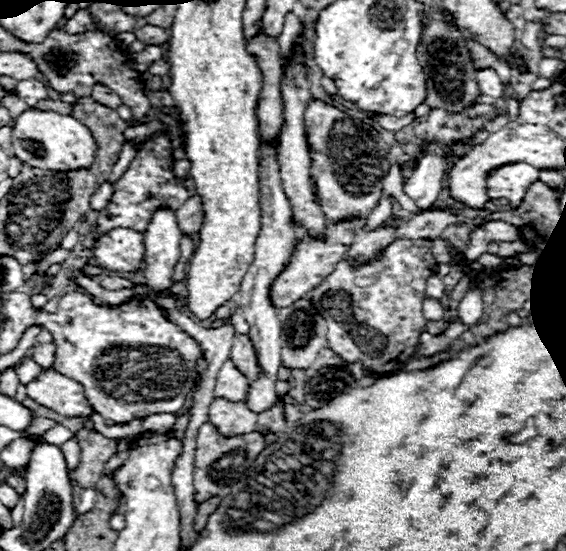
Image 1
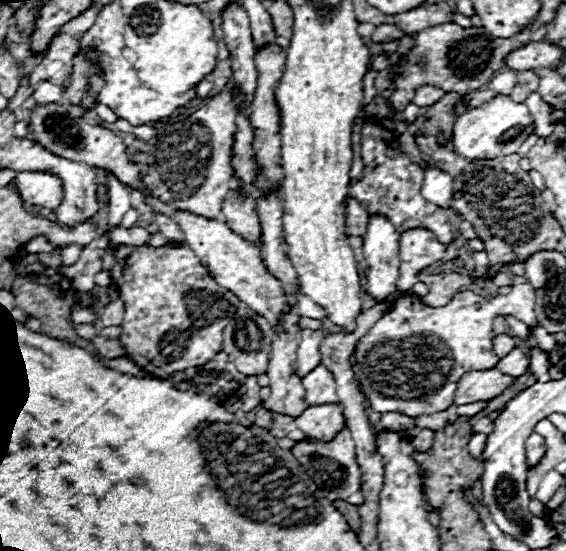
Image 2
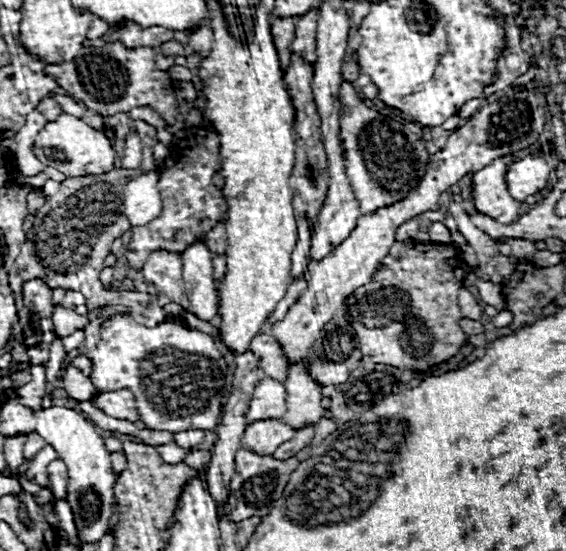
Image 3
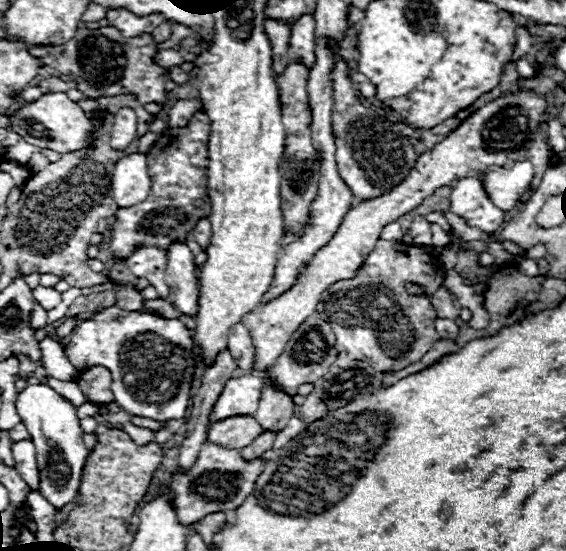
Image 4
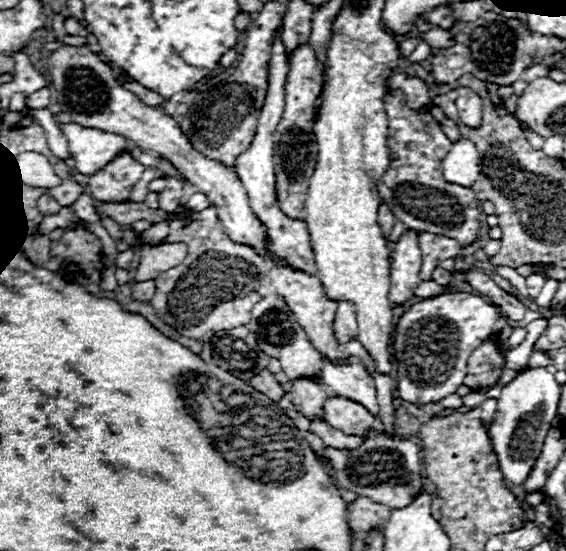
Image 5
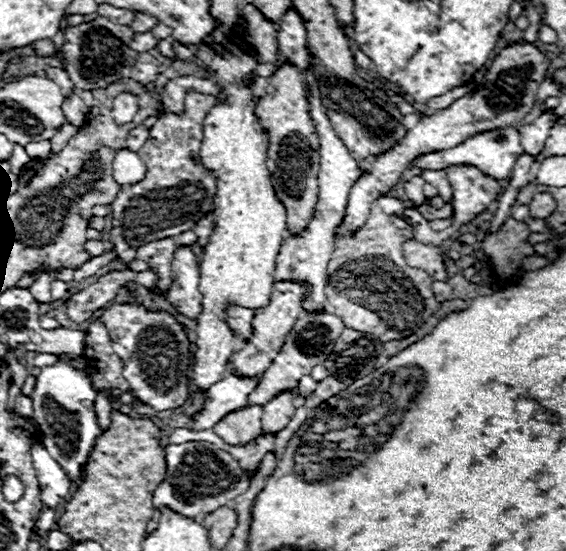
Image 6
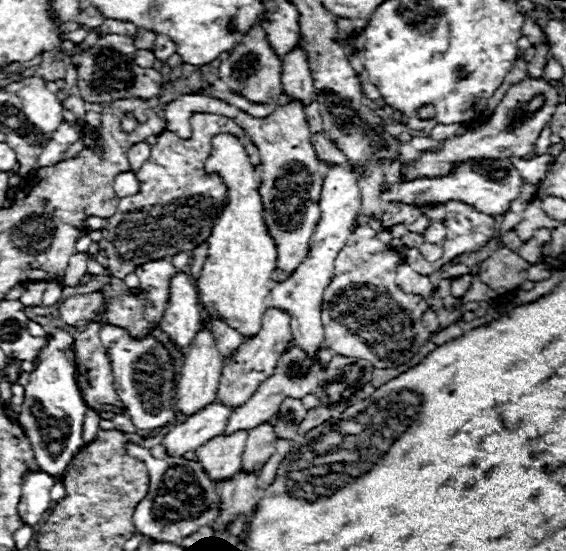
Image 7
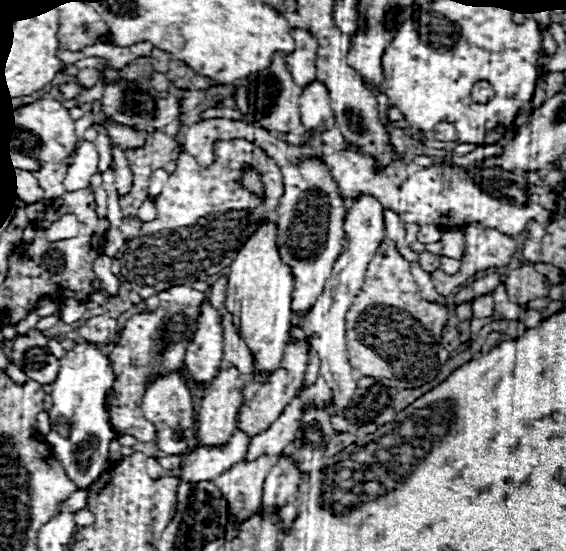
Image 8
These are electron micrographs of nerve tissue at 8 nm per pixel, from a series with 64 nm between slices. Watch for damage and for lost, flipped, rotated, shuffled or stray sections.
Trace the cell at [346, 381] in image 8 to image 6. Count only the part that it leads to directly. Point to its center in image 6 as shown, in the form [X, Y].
[305, 257]

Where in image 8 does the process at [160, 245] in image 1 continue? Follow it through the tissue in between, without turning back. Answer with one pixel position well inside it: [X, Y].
[205, 355]

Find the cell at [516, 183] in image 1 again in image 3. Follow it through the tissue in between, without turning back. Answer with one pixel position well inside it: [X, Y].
[532, 176]

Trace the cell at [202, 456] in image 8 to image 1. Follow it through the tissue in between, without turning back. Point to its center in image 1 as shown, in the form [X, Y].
[233, 384]

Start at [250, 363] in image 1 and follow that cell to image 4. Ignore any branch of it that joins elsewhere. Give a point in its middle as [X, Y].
[241, 346]

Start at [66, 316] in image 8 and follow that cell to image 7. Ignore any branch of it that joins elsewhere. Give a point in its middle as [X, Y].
[53, 294]

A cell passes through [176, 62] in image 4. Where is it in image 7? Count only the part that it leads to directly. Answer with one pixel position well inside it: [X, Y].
[146, 59]

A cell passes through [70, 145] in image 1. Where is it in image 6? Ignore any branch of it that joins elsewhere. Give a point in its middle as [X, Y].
[29, 111]

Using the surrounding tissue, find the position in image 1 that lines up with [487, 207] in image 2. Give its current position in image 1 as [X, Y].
[53, 215]

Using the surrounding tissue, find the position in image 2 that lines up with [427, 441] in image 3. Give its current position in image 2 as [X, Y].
[166, 442]

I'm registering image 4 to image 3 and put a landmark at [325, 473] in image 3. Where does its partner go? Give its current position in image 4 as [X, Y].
[295, 467]

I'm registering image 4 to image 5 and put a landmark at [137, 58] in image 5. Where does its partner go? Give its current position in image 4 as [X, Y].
[459, 93]

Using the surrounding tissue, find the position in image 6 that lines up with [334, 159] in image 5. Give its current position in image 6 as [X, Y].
[256, 162]

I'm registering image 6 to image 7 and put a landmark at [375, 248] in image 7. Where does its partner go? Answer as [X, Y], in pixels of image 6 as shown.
[378, 220]

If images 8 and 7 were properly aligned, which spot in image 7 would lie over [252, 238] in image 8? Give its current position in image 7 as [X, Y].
[230, 216]

